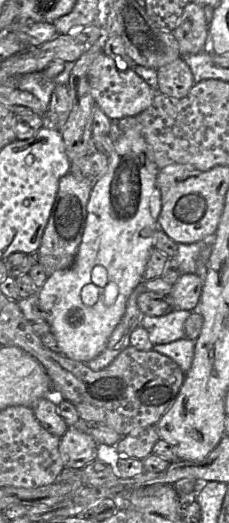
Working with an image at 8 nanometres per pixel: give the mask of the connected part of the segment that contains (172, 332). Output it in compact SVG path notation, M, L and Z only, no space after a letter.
M173 309L160 315L142 314L140 325L144 327L153 345L166 344L185 338L185 322L191 311Z

